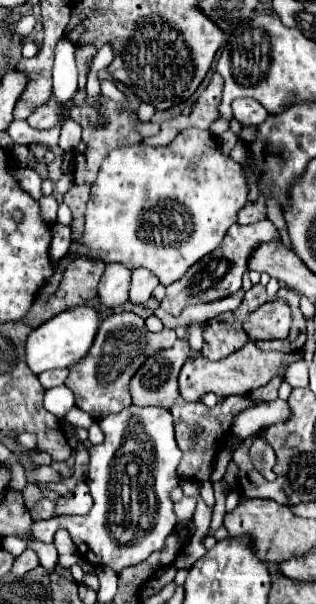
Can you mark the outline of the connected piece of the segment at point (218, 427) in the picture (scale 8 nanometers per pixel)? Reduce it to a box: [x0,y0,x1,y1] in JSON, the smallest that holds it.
[172,395,252,481]

